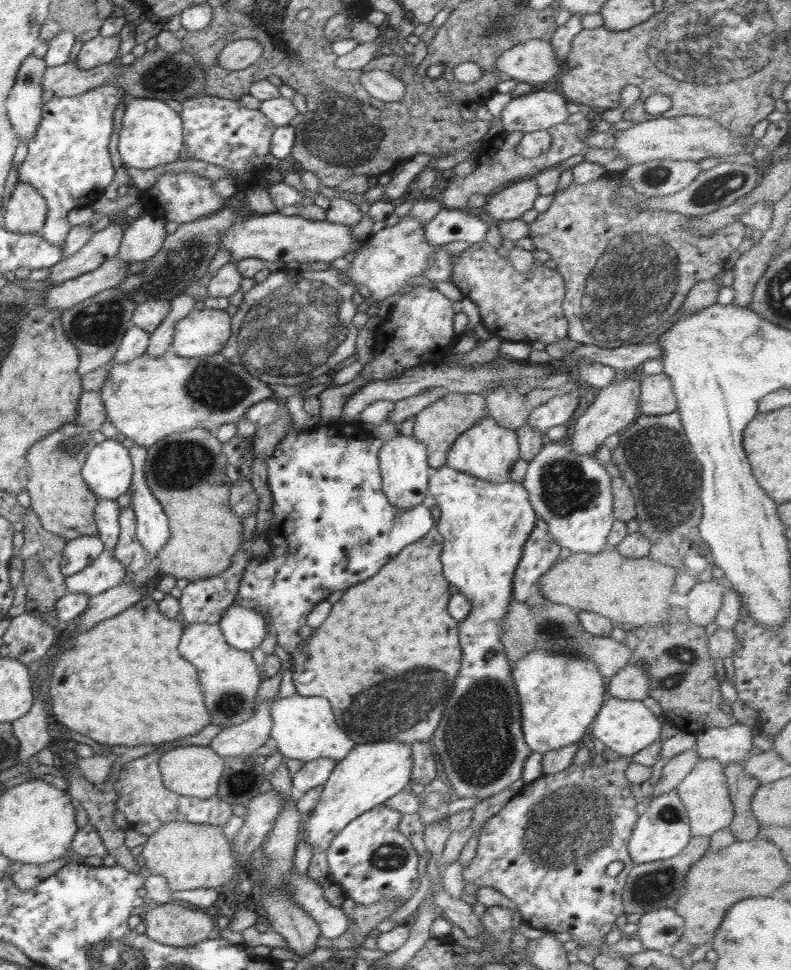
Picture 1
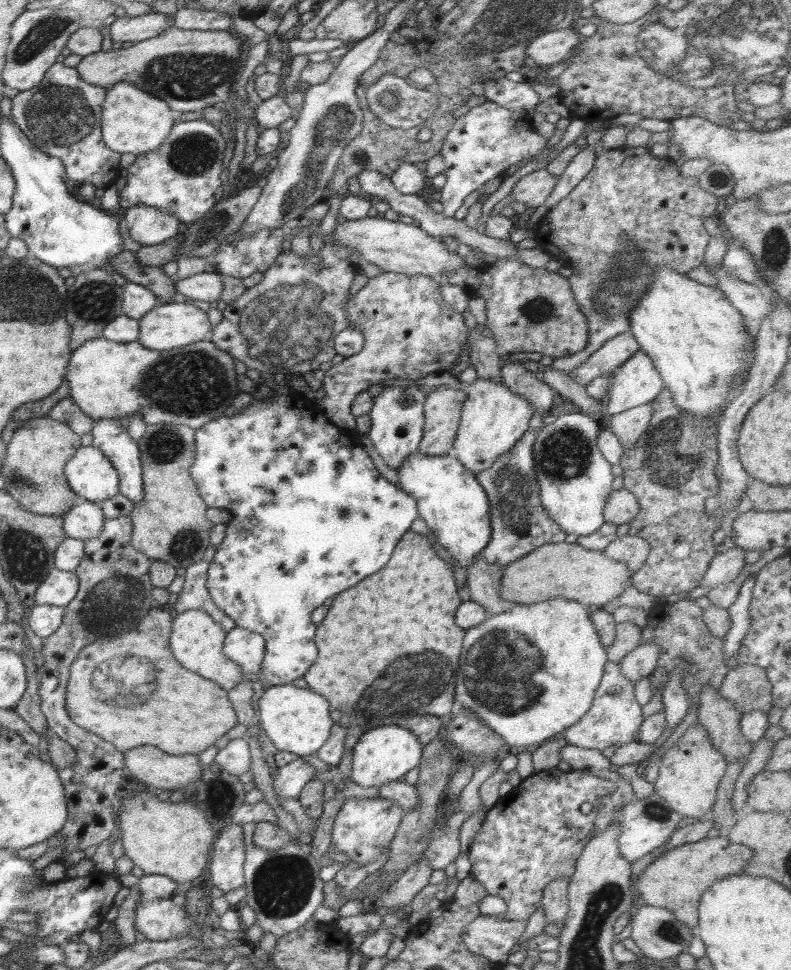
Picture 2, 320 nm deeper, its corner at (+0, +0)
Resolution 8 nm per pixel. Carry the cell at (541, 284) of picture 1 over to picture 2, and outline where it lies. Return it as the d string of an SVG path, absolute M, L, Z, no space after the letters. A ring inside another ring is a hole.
M499 258L496 263L485 265L481 269L481 285L477 293L486 302L485 326L490 328L491 337L501 353L538 352L542 356L562 358L584 350L589 339L587 318L571 292L568 278L557 271L526 266L521 260L515 258L508 260Z

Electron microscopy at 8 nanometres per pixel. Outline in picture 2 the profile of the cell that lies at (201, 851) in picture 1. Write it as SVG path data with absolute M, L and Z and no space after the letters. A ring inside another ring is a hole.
M123 789L120 795L117 814L124 854L138 868L142 868L146 875L162 875L181 886L188 886L198 878L206 868L210 848L218 838L218 833L212 830L204 813L187 801L161 801L153 790L146 792Z

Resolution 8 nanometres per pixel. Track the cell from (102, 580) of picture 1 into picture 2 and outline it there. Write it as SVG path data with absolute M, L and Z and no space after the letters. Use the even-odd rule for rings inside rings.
M54 567L44 582L37 586L34 602L36 605L53 604L67 607L76 596L78 584L75 571L63 571Z

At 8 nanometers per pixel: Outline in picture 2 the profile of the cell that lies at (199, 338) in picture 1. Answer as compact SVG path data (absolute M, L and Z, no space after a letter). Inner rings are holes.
M161 303L139 320L137 341L150 350L172 350L208 339L211 334L207 312L189 303Z

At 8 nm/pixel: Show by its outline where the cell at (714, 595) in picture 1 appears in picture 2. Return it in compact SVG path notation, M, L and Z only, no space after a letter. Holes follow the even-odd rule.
M738 547L721 554L716 553L702 577L701 585L716 588L732 582L741 573L745 563L753 557L752 554Z

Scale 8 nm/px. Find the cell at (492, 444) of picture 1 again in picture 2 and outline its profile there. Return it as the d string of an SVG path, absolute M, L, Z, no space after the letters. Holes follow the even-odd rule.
M443 371L427 374L422 379L414 379L414 382L426 394L438 387L446 387L463 390L468 395L461 408L461 421L451 454L474 475L491 467L529 428L528 422L534 411L532 405L523 396L514 394L502 381L478 377L468 384Z

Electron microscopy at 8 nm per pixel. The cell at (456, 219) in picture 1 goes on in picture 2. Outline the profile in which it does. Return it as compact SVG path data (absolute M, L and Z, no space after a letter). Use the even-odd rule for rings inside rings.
M486 101L474 106L466 114L455 120L454 126L448 131L443 140L441 155L445 162L446 183L441 188L440 202L443 204L443 212L452 217L468 194L479 189L482 184L505 174L511 164L516 164L523 159L530 160L544 150L557 138L548 140L540 136L528 118L518 115L499 104Z

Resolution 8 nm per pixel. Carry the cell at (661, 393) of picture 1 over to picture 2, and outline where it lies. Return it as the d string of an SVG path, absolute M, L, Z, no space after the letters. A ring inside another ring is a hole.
M651 402L610 416L610 430L618 437L625 451L637 446L638 439L650 424L651 416Z

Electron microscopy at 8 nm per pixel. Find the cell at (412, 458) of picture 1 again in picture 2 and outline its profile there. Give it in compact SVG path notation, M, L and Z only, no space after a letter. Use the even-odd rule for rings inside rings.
M388 383L384 385L378 396L373 398L369 412L371 427L366 434L384 462L396 471L409 454L419 450L425 423L423 411L425 395L426 393L416 386L393 386Z

